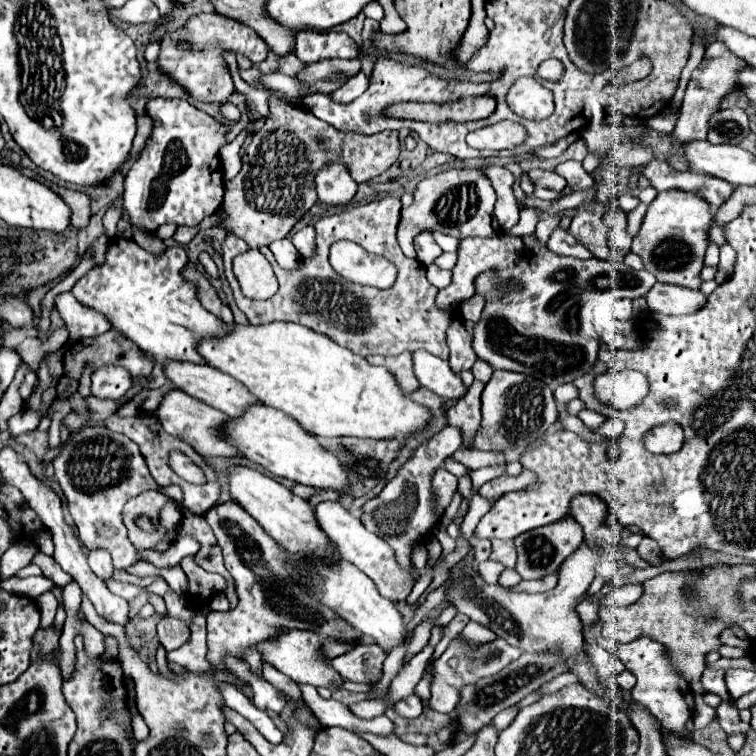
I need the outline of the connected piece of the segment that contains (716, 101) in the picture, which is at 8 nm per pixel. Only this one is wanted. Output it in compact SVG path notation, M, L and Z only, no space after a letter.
M712 42L712 44L706 46L702 64L698 66L698 70L692 72L692 78L688 82L682 108L678 112L678 122L676 122L676 128L674 128L676 140L688 142L688 140L704 140L708 136L708 120L720 108L722 98L734 88L736 72L744 64L746 62L740 60L738 56L734 56L732 52L728 52L728 48L722 42Z

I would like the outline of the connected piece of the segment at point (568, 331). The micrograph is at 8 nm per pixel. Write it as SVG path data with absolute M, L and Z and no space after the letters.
M492 236L488 240L484 238L462 238L458 246L458 262L452 268L452 282L444 290L438 292L436 304L438 308L446 308L450 304L458 304L474 296L474 278L480 272L486 272L490 268L500 270L500 286L506 280L516 280L522 284L520 292L512 292L510 296L498 298L498 290L492 290L486 294L486 306L484 314L480 318L480 324L474 328L474 342L472 348L476 356L484 362L488 362L496 370L510 370L520 372L532 378L542 380L552 390L556 386L574 382L576 378L590 374L600 350L600 338L590 322L592 308L598 302L616 302L620 298L640 298L646 296L646 292L656 284L656 276L652 276L648 270L632 270L624 262L610 262L610 260L578 260L578 258L564 258L552 254L548 248L538 246L536 236Z

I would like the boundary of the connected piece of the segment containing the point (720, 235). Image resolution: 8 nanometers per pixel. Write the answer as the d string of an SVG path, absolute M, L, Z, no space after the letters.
M712 222L710 230L708 230L708 244L716 244L716 246L724 246L726 244L726 240L724 240L724 226L722 224Z

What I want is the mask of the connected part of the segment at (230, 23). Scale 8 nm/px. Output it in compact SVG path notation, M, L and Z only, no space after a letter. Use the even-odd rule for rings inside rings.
M198 14L192 16L182 28L168 32L160 42L160 72L166 74L172 82L184 88L190 98L196 102L212 102L212 104L226 104L228 98L236 92L234 82L228 72L228 64L224 60L226 52L234 52L236 56L242 54L250 62L258 64L264 62L268 56L268 46L252 28L240 24L232 18L220 18L216 14ZM178 44L188 44L188 50L180 50Z

